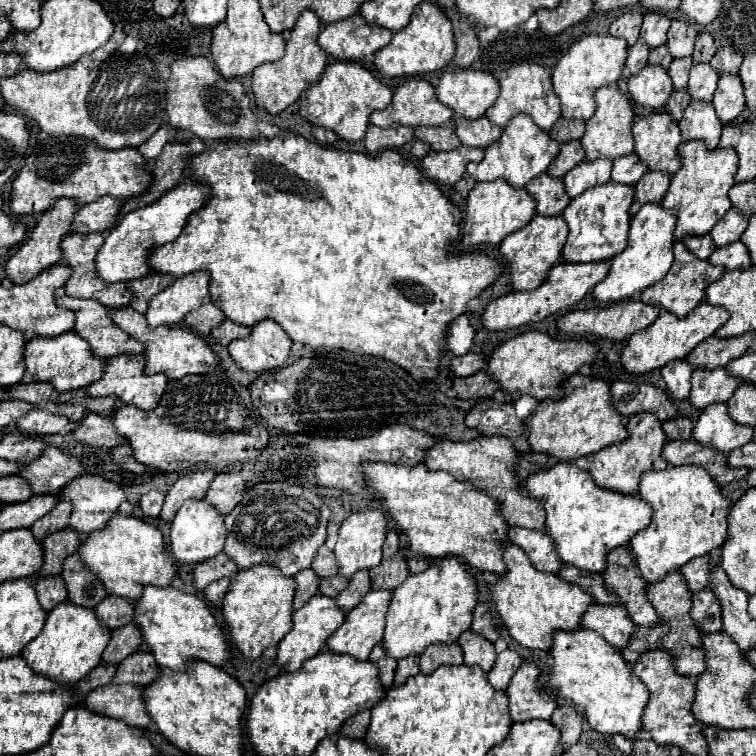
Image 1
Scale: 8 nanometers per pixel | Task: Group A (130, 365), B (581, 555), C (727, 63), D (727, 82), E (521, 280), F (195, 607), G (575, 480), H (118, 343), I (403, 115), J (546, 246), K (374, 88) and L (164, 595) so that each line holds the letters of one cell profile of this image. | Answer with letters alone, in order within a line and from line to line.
A
B G
C
D
E J
F L
H
I
K

